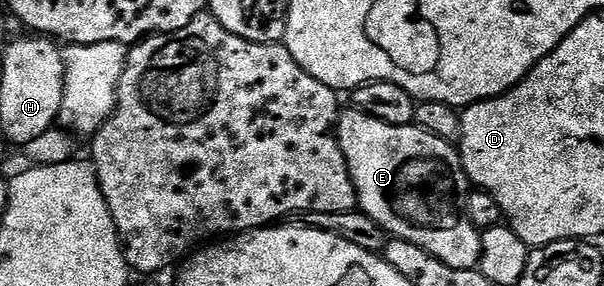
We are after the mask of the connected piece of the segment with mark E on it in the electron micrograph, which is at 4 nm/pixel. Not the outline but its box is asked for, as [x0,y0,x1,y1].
[336,110,482,270]

